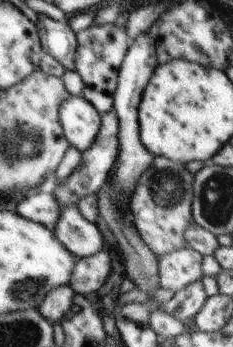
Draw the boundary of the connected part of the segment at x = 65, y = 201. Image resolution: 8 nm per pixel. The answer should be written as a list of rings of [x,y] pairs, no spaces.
[[[112,108],[107,114],[101,116],[101,126],[96,134],[95,142],[82,153],[80,165],[66,178],[63,184],[55,183],[54,193],[58,198],[60,209],[63,210],[67,205],[77,204],[84,196],[97,193],[109,178],[110,170],[114,167],[118,157],[118,116]]]

